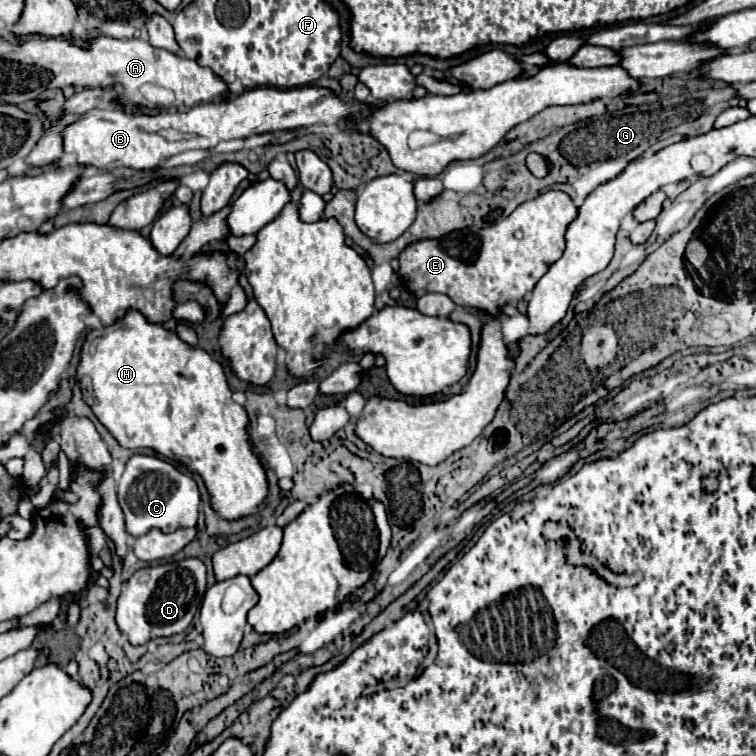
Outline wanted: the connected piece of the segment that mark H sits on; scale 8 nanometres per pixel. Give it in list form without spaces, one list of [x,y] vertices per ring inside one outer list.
[[[128,311],[124,319],[104,329],[94,329],[82,349],[80,389],[100,423],[126,449],[150,447],[166,459],[184,465],[200,475],[210,495],[212,509],[222,521],[254,517],[268,501],[270,483],[260,455],[248,437],[248,413],[232,399],[224,369],[204,349],[190,347],[174,331],[152,325],[138,311]]]

